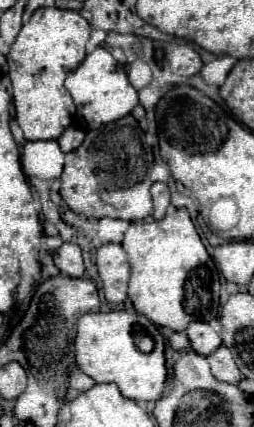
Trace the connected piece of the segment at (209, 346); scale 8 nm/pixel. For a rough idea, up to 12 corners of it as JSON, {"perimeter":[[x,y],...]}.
{"perimeter":[[189,323],[187,337],[199,355],[221,345],[219,333],[209,323]]}

